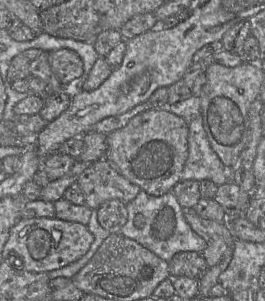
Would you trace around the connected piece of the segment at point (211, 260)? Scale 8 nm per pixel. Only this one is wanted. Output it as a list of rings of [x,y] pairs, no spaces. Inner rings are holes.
[[[183,209],[183,214],[192,230],[204,239],[206,247],[201,253],[208,268],[217,265],[226,254],[233,254],[234,238],[228,223],[218,223],[200,217],[195,209]]]

